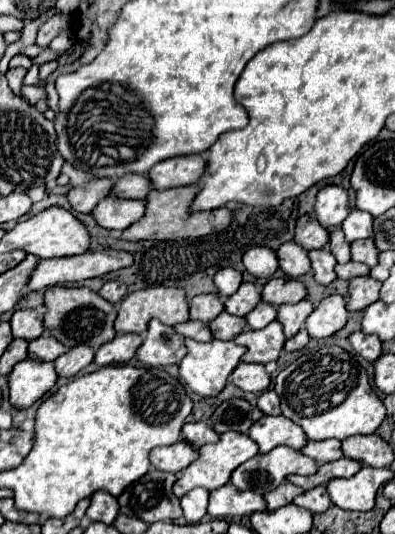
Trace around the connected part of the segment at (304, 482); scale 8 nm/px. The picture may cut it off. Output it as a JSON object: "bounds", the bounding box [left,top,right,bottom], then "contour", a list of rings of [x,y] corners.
{"bounds":[288,457,362,491],"contour":[[[342,457],[342,459],[338,459],[338,461],[332,461],[332,463],[322,465],[322,467],[318,469],[318,473],[312,475],[312,477],[290,475],[288,481],[308,491],[308,489],[314,489],[314,487],[318,487],[318,485],[328,483],[328,481],[334,479],[334,477],[354,477],[354,475],[360,471],[360,467],[362,467],[360,461],[356,461],[356,459],[348,459],[348,457]]]}

